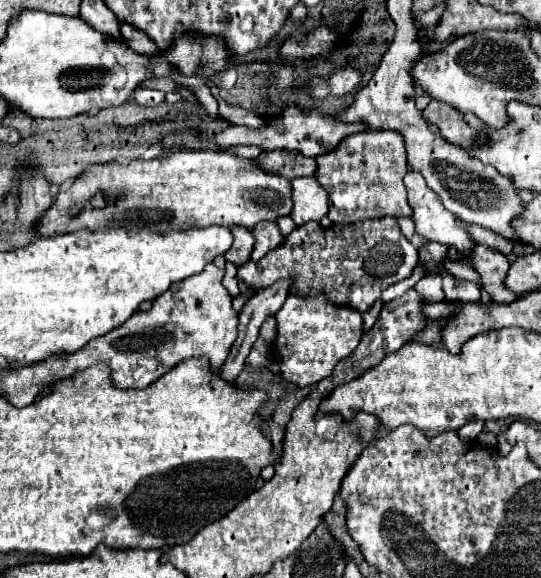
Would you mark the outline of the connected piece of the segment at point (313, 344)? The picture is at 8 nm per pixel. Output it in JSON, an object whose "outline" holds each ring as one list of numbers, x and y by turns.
{"outline":[[287,299,277,311,277,341,273,345,273,359,281,363,281,375,299,387,315,385,329,377,337,363,353,353,361,339,363,317,347,307,335,307,325,299]]}

